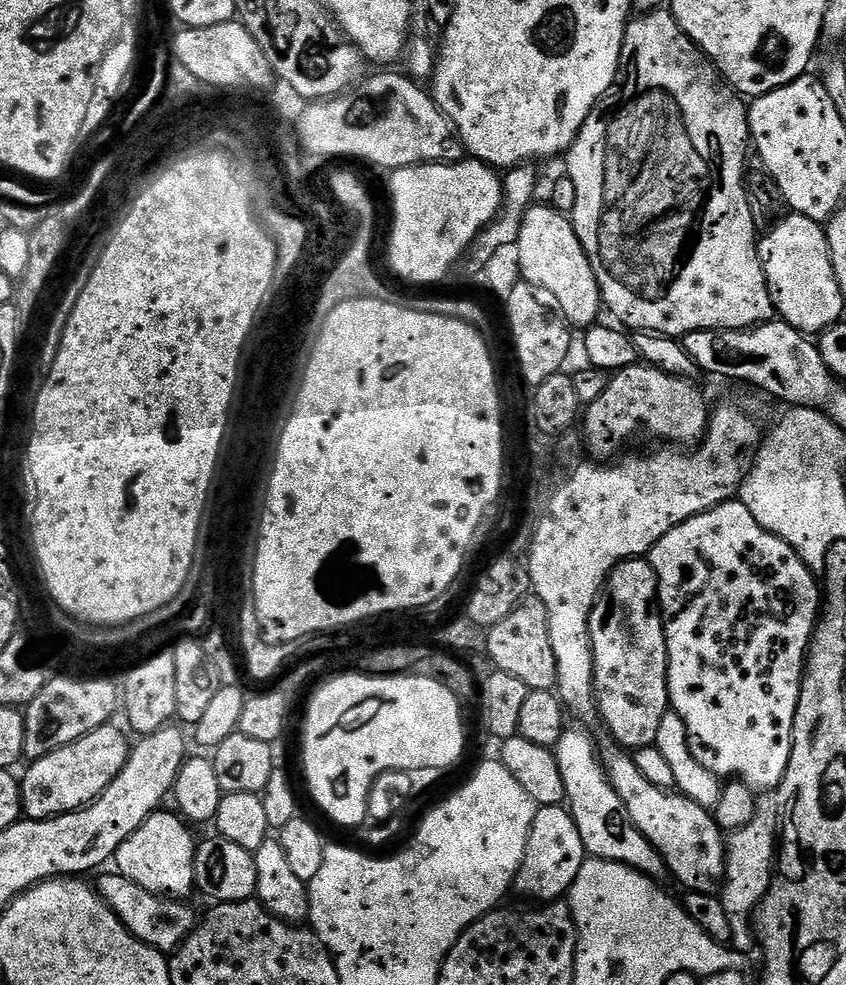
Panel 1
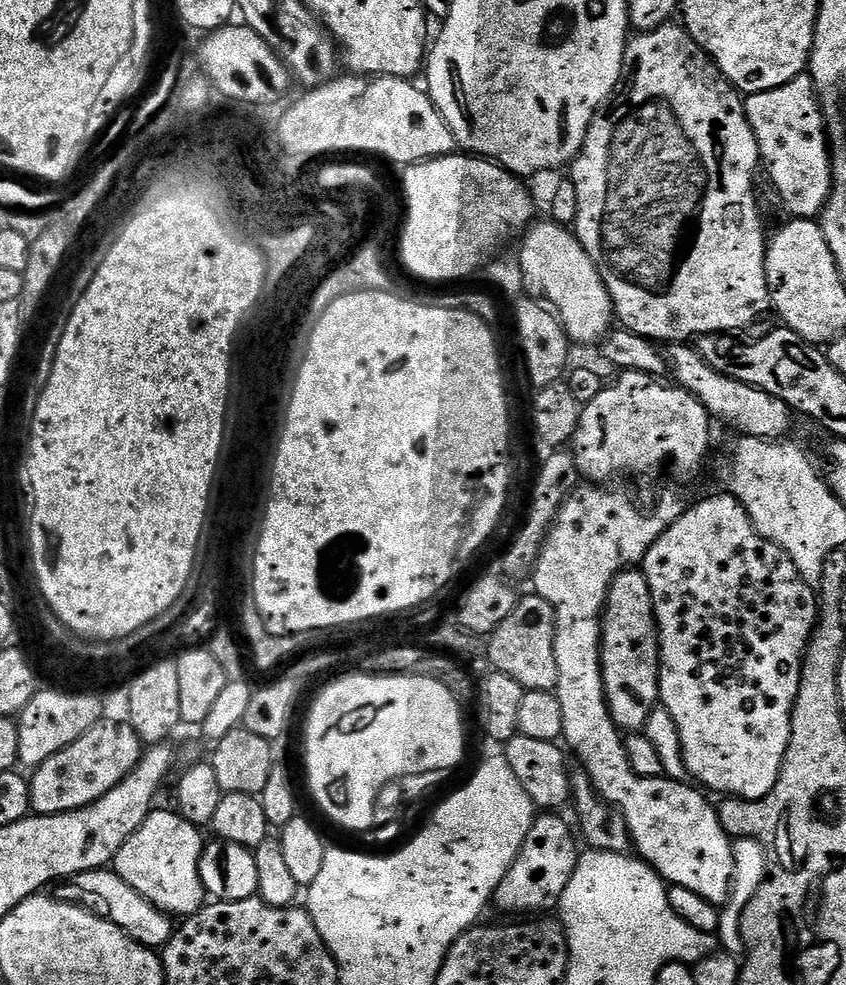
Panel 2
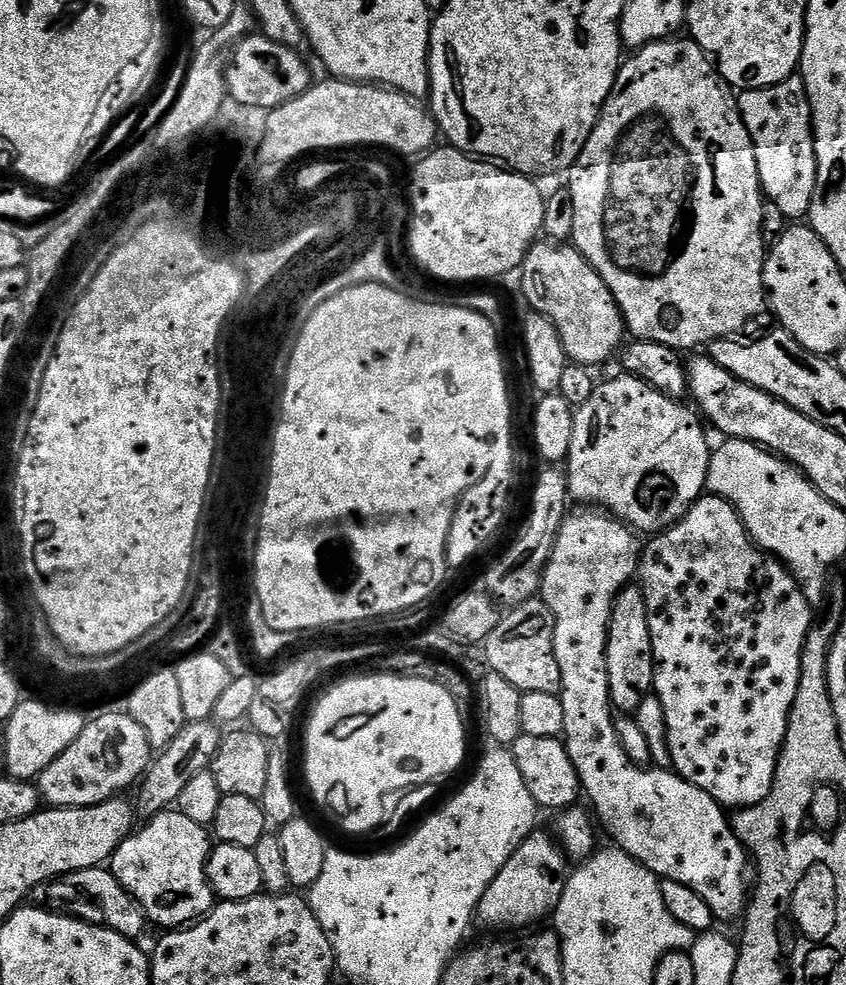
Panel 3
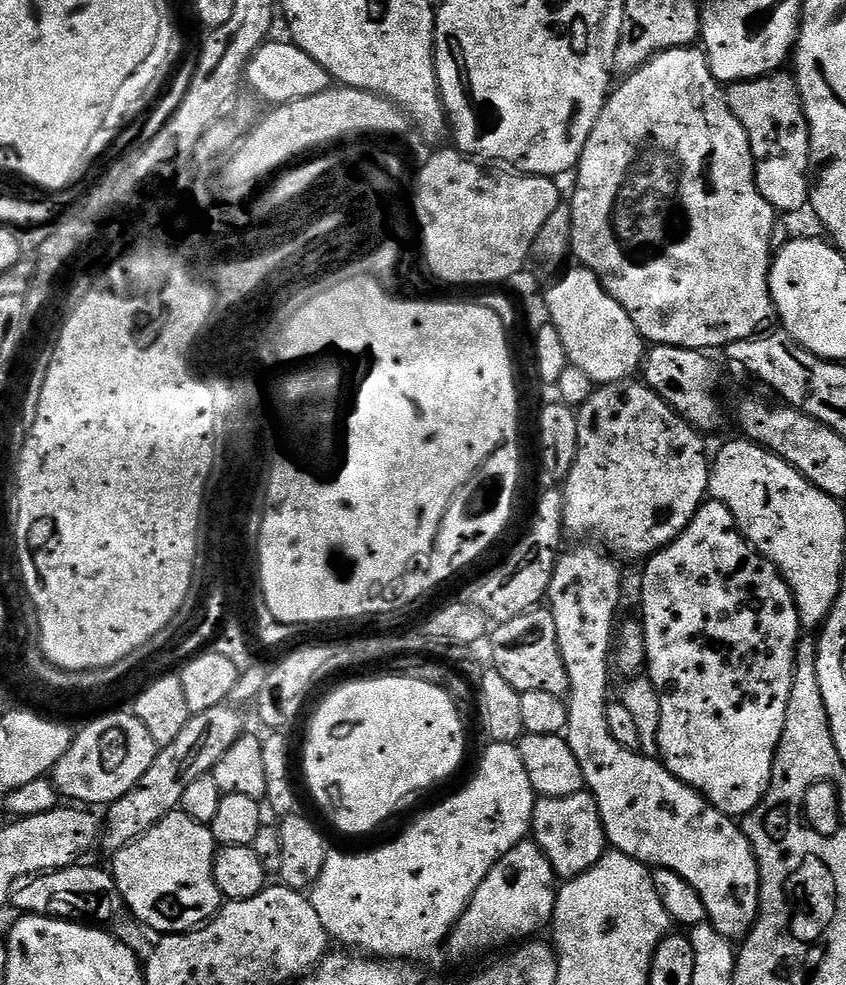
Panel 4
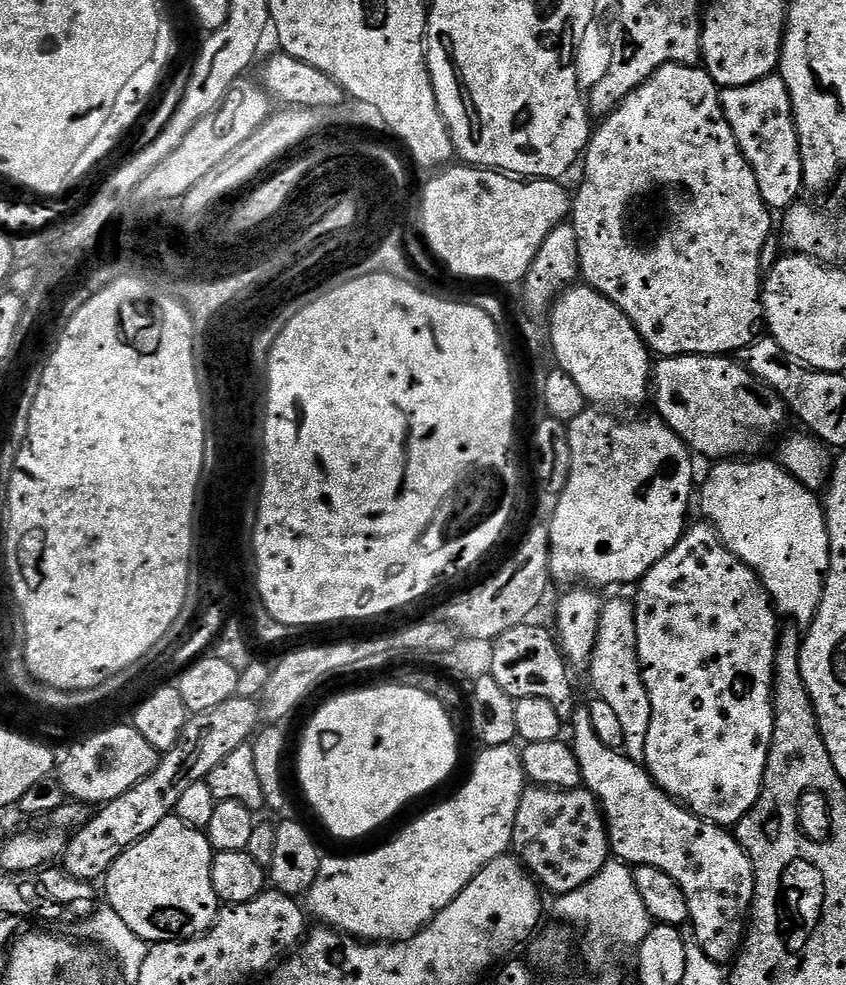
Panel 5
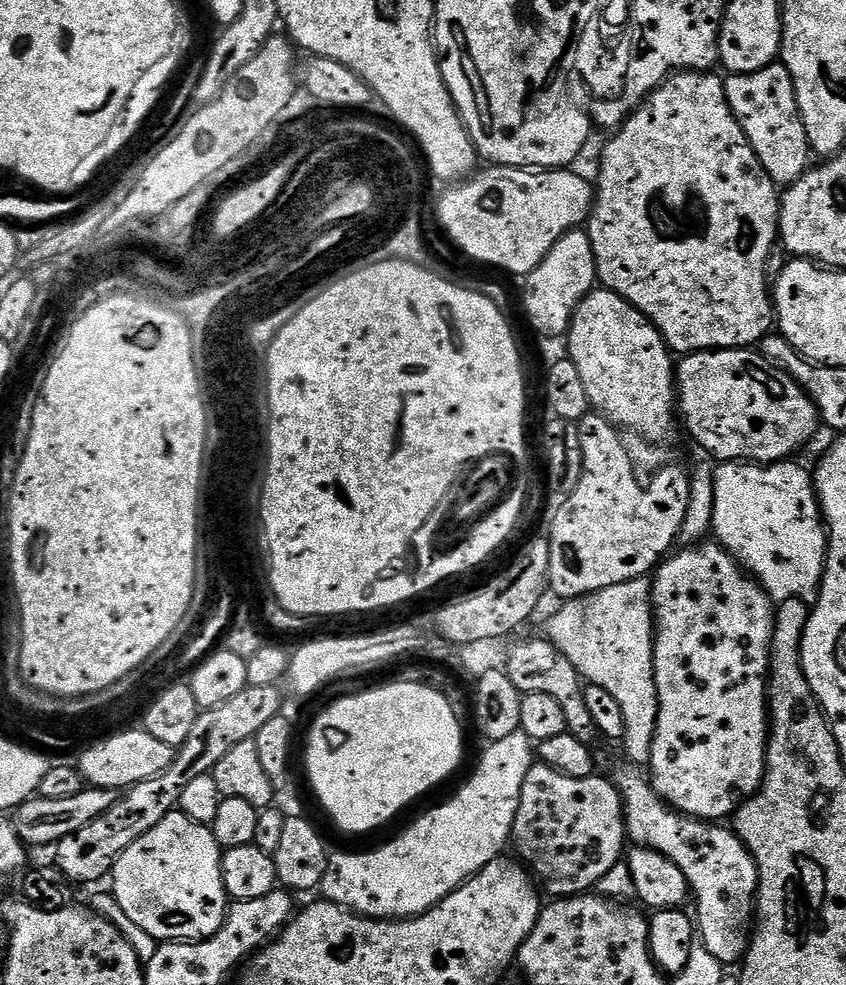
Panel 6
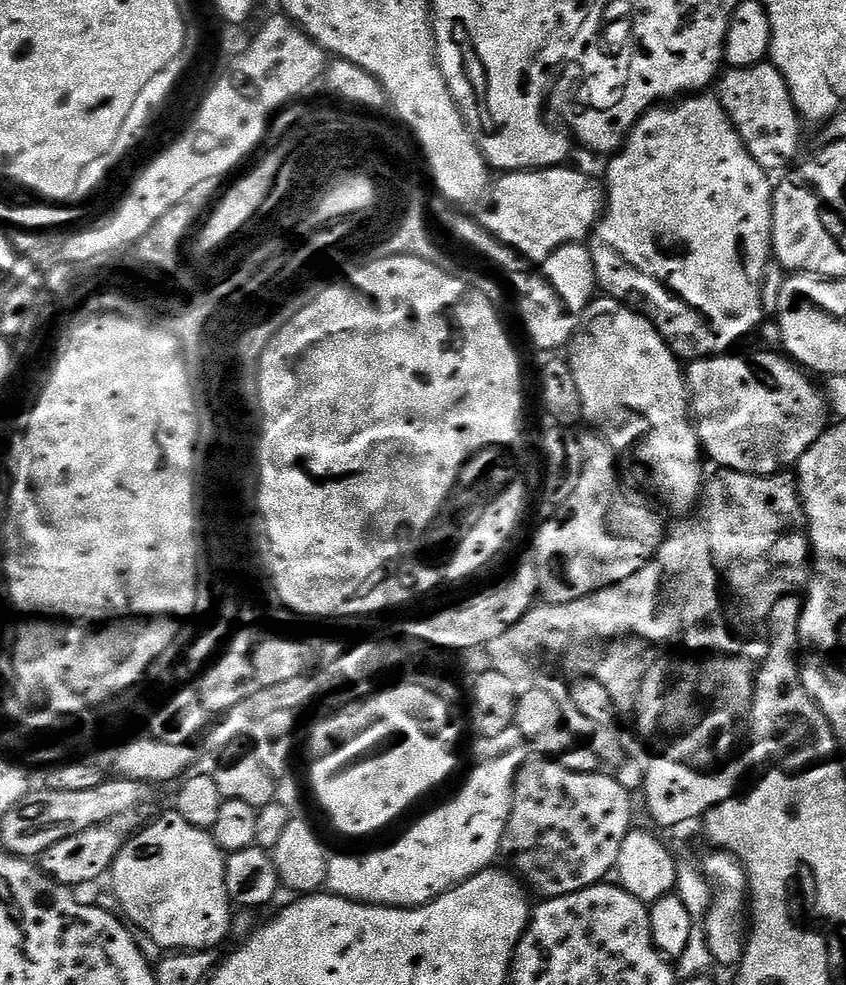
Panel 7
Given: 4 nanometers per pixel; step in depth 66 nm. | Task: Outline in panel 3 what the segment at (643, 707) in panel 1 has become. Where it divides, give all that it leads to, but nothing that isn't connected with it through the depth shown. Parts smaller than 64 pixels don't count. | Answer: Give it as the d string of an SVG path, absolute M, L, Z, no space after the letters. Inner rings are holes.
M628 586L616 597L612 617L608 623L608 645L606 646L606 670L610 682L612 706L617 713L635 713L636 708L653 691L656 678L656 659L652 657L650 618L646 610L646 598L639 587Z

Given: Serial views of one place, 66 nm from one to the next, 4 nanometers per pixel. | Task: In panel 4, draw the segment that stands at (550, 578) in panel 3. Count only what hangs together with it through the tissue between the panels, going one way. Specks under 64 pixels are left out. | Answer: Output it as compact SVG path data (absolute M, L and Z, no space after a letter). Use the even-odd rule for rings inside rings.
M572 548L568 553L565 551L556 561L546 597L558 634L562 662L568 675L568 745L570 750L574 750L574 758L578 758L578 766L582 766L587 791L598 802L609 845L615 851L624 852L647 867L670 869L679 874L698 891L707 910L708 922L716 932L731 942L742 940L751 932L760 912L760 869L752 844L746 838L741 825L733 817L723 816L689 784L682 783L678 777L670 774L670 770L659 759L624 748L614 740L609 724L608 664L610 668L614 625L617 623L616 611L620 608L620 568L611 555L600 556L601 549L596 548Z

